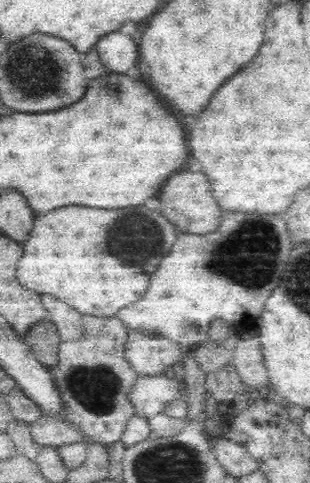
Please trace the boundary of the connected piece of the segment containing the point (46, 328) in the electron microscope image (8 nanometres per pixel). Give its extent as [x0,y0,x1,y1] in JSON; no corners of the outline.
[23,319,59,370]

